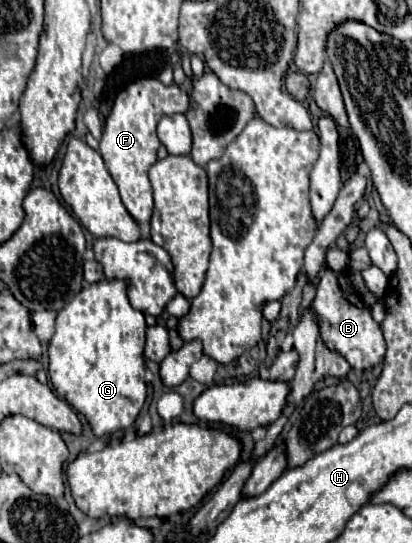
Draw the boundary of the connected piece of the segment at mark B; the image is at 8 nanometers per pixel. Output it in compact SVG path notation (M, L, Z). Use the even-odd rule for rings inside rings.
M326 269L320 277L320 283L310 307L316 311L316 317L320 323L320 339L324 339L324 345L328 347L328 351L336 351L338 355L342 355L352 368L370 369L384 361L386 343L384 343L380 325L370 315L370 307L364 303L362 307L354 305L350 301L350 295L338 285L338 279L342 275L344 273L340 271Z

